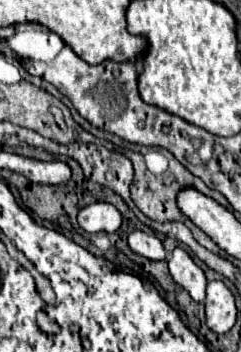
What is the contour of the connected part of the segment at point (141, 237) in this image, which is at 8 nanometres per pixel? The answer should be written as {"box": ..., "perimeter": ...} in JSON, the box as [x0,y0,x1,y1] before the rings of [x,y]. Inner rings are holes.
{"box":[127,230,165,260],"perimeter":[[[135,230],[129,234],[127,244],[135,254],[139,254],[143,258],[149,258],[149,260],[163,260],[165,258],[165,248],[153,234],[145,234],[141,230]]]}

